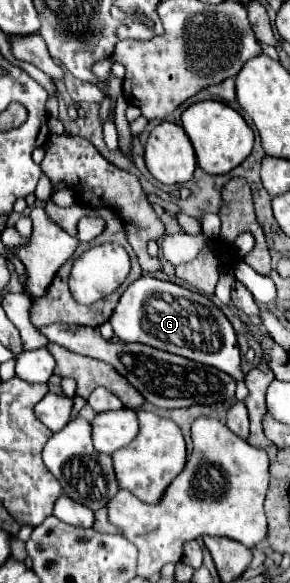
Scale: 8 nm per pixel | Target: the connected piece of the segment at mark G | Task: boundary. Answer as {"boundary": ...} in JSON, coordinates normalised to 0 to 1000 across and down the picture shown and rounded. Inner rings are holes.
{"boundary":[[[486,472],[417,506],[376,554],[424,588],[493,588],[597,609],[624,609],[638,616],[748,630],[755,636],[790,640],[810,654],[838,654],[810,568],[783,544],[707,506],[666,503],[583,482],[534,479],[521,472]],[[693,527],[721,533],[714,551],[700,551],[679,537]]]}

